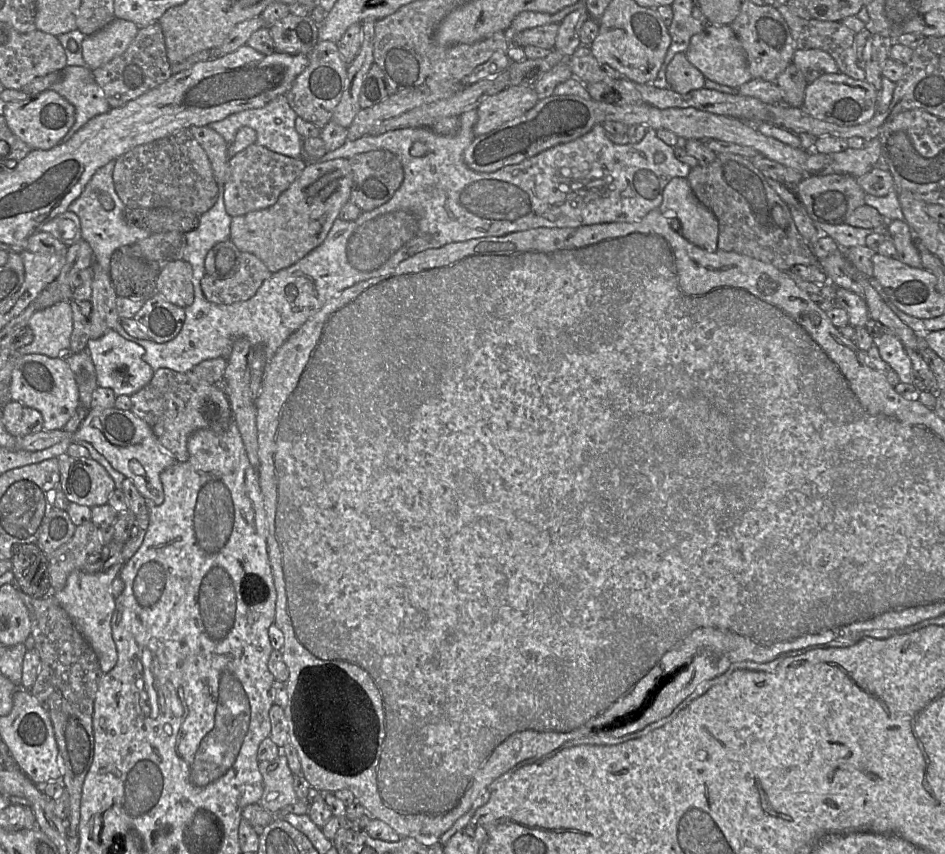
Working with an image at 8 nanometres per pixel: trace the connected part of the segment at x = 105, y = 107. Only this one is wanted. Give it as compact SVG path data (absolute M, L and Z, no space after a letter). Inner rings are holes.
M76 29L56 37L64 49L67 66L60 71L60 79L51 86L50 90L60 94L75 108L75 122L60 141L60 143L63 143L68 141L91 118L108 112L111 107L105 98L103 90L95 81L92 71L86 67L86 62L83 59L82 42L87 36ZM70 40L75 40L77 42L78 50L76 52L70 51L68 47Z

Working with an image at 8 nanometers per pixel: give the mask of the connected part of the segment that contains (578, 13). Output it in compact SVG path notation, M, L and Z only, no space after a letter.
M580 8L565 16L559 23L554 50L565 58L569 58L581 45L578 34L581 26L589 17L586 8Z

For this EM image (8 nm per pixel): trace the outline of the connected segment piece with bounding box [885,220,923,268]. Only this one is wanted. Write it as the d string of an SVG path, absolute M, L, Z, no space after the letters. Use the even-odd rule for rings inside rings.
M904 220L887 221L886 230L896 248L897 259L911 267L923 268L916 239L909 225Z

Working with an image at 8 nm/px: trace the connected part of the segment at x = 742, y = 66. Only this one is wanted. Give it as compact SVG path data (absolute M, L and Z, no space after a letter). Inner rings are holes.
M707 23L700 33L692 36L684 54L706 79L721 85L738 88L753 78L742 44L730 25Z

